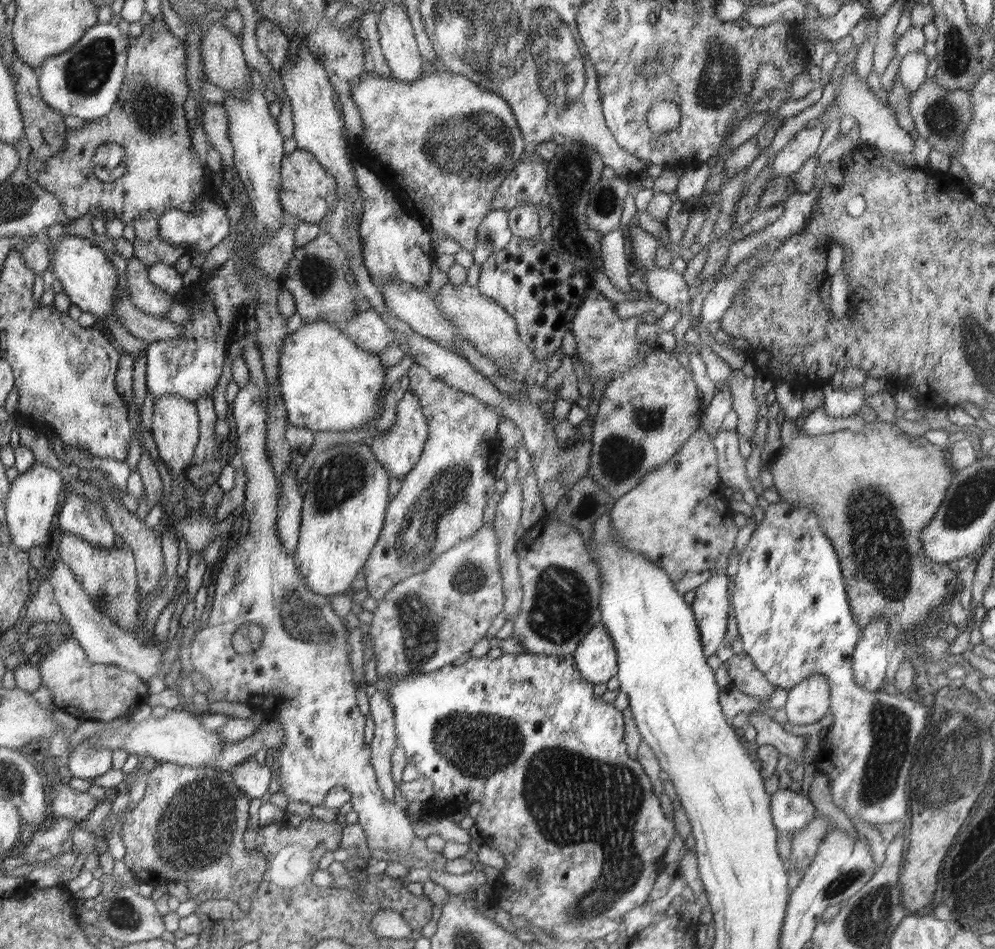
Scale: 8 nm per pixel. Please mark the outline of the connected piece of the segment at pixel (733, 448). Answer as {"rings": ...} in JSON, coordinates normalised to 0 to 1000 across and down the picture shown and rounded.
{"rings":[[[722,452],[715,458],[715,465],[723,479],[721,494],[723,505],[728,513],[739,512],[745,517],[748,529],[758,534],[762,530],[763,521],[758,517],[755,507],[750,501],[749,483],[742,475],[742,455]]]}

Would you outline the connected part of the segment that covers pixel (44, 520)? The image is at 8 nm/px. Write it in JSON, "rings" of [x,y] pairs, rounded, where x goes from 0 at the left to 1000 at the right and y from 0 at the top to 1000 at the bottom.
{"rings":[[[38,486],[14,505],[9,527],[6,528],[6,550],[10,556],[13,572],[17,576],[28,583],[30,577],[40,575],[48,569],[54,544],[58,540],[60,516],[62,516],[62,502],[56,497],[55,493],[50,493]]]}

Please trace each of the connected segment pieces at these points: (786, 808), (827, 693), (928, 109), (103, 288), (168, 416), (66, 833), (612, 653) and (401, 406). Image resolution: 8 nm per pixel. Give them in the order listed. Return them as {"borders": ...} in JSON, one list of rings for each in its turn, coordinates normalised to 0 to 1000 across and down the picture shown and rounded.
{"borders":[[[[794,830],[778,835],[775,838],[774,850],[781,876],[795,881],[812,870],[817,862],[822,861],[814,840]]],[[[816,710],[792,728],[787,746],[796,764],[815,764],[824,761],[835,743],[835,725],[830,712]]],[[[939,81],[931,83],[929,89],[914,101],[914,120],[925,144],[930,145],[937,153],[937,157],[953,163],[959,173],[961,173],[959,164],[966,157],[964,148],[971,140],[971,134],[975,134],[977,125],[975,115],[977,109],[973,95],[951,95],[943,91]]],[[[64,246],[57,253],[54,264],[49,264],[50,281],[53,288],[62,298],[71,320],[78,322],[82,330],[89,329],[94,335],[97,335],[98,341],[105,344],[104,335],[106,335],[106,331],[114,329],[114,320],[118,316],[120,306],[119,287],[117,287],[115,278],[98,259],[90,257],[90,252],[84,253],[79,249]]],[[[172,415],[155,423],[153,462],[157,466],[161,485],[167,489],[172,499],[187,501],[197,481],[198,468],[202,462],[201,435],[195,424]]],[[[70,863],[55,864],[51,870],[34,876],[30,890],[26,890],[22,904],[27,909],[46,907],[62,898],[75,897],[72,878],[78,867]]],[[[603,655],[596,660],[574,689],[587,718],[607,721],[620,711],[620,689],[610,662]]],[[[414,411],[407,413],[399,426],[398,438],[397,446],[387,455],[372,462],[370,470],[379,479],[380,487],[383,487],[396,504],[404,504],[414,497],[426,476],[427,466],[431,462],[431,446],[424,432],[422,420]]]]}

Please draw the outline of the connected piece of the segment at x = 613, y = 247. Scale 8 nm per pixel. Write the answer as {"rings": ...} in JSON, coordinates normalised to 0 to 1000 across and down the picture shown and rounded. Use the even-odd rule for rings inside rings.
{"rings":[[[623,238],[611,247],[604,248],[605,282],[607,282],[613,297],[632,312],[637,303],[631,298],[636,283],[633,270],[630,267],[630,258]]]}

